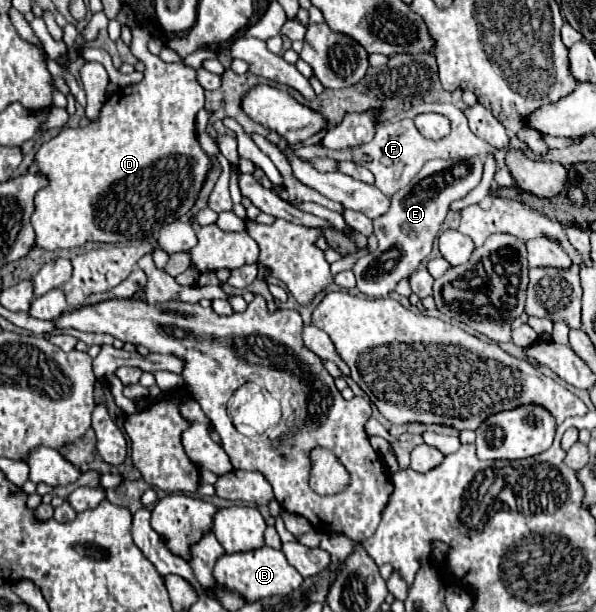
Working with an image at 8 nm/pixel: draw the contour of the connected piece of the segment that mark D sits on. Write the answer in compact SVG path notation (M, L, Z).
M135 27L131 33L131 51L145 63L143 81L117 89L103 103L95 121L77 129L63 127L59 135L43 143L37 151L35 161L39 171L49 177L49 185L35 195L35 213L31 217L37 247L55 251L81 247L87 241L129 243L141 239L141 235L155 235L161 225L173 223L193 209L205 177L211 171L211 159L201 149L195 131L195 115L205 101L195 71L183 63L165 63L157 55L151 55L147 49L147 41L151 39L147 29Z

